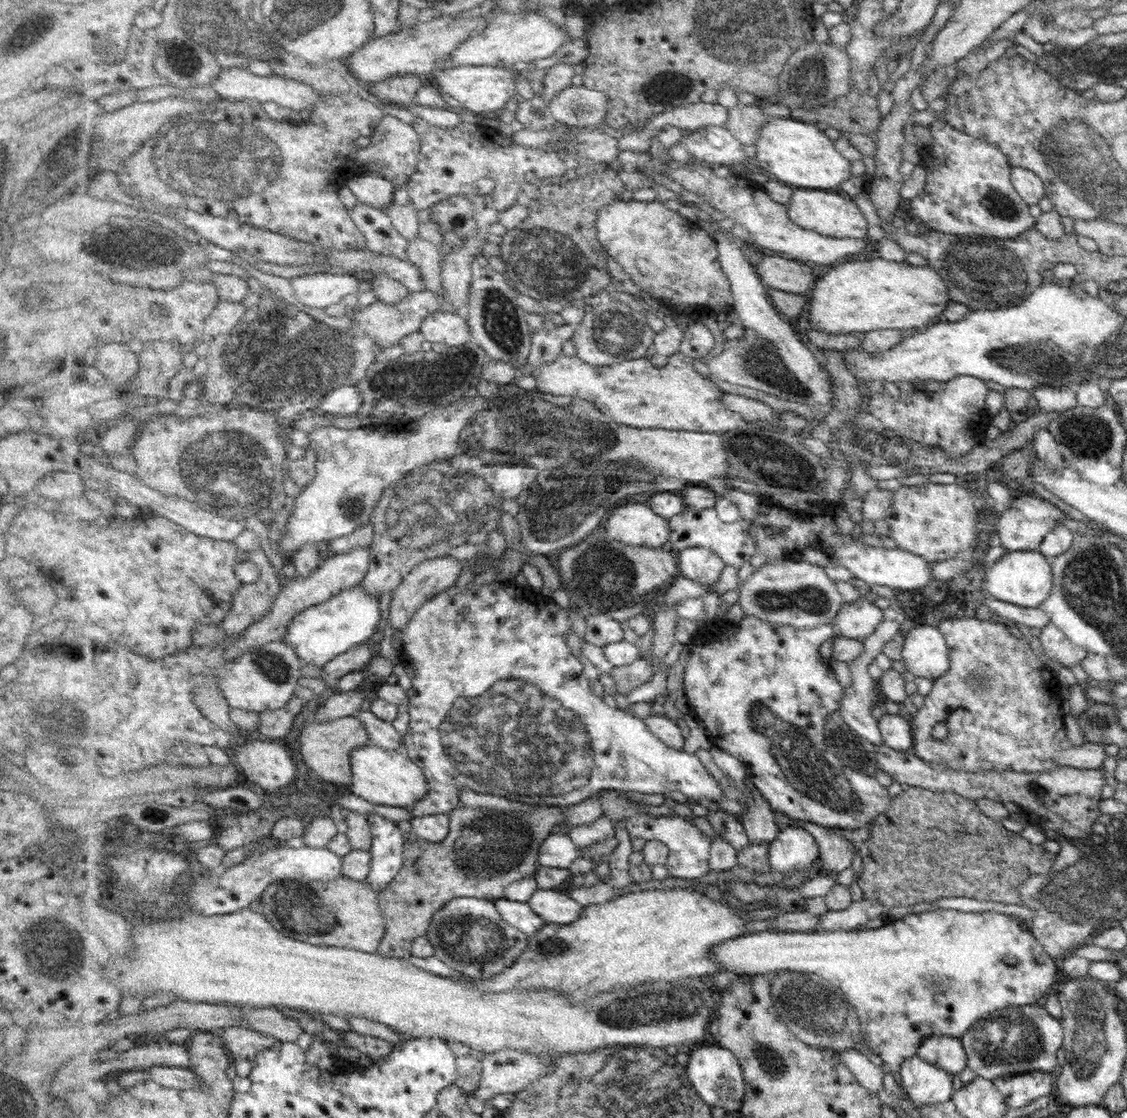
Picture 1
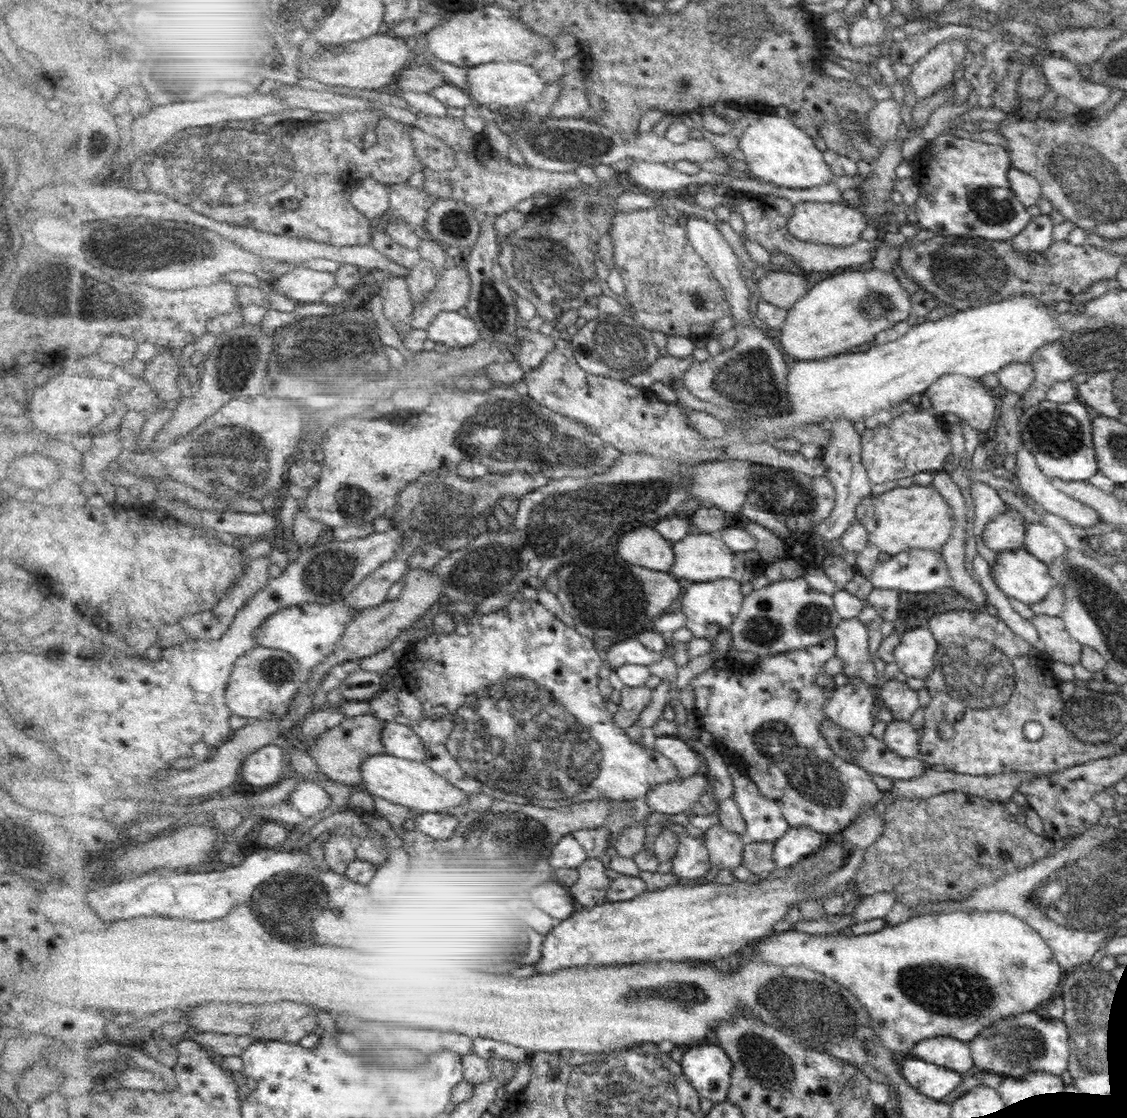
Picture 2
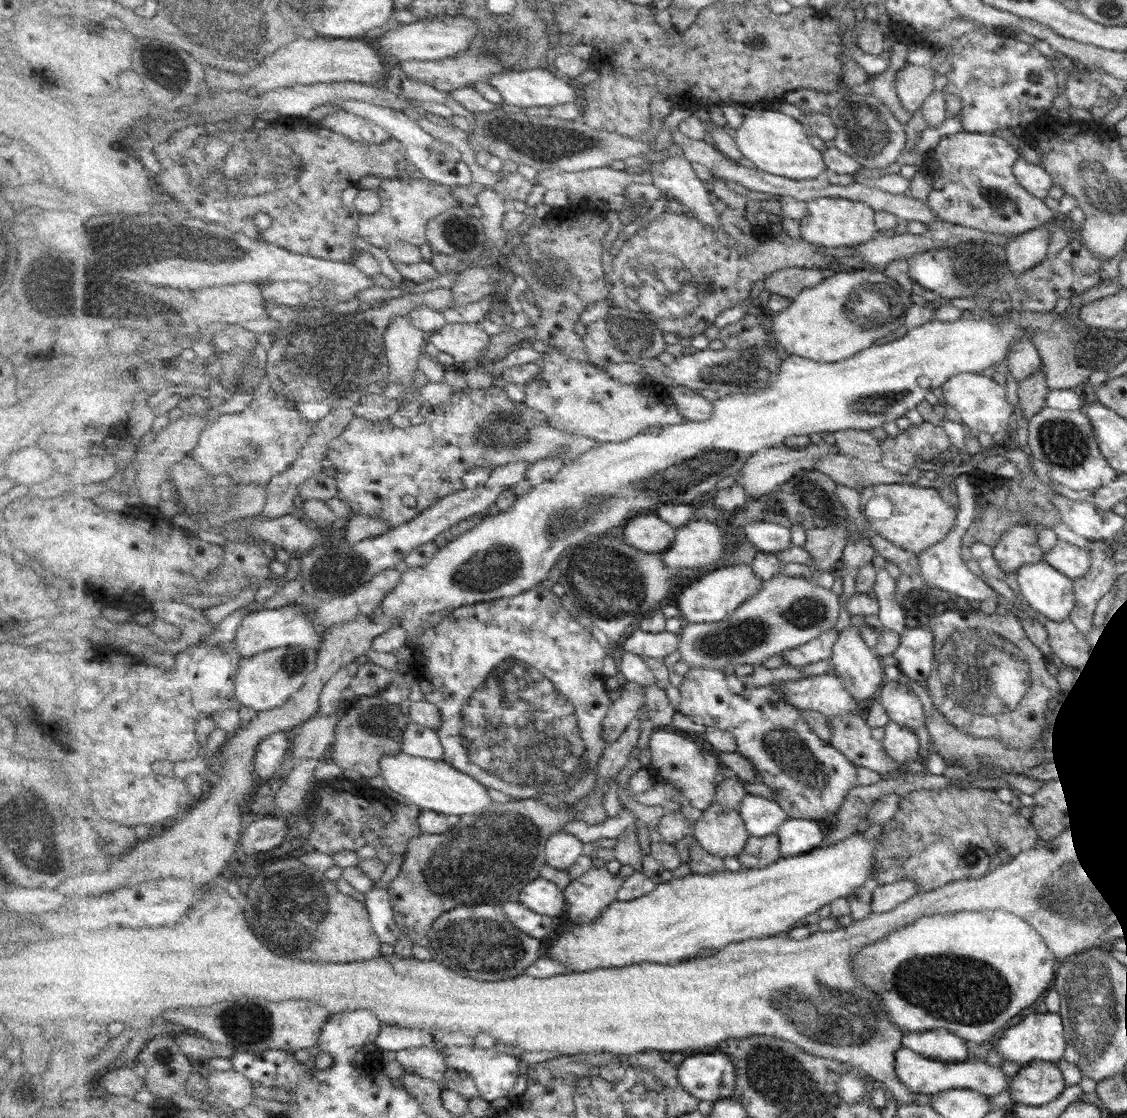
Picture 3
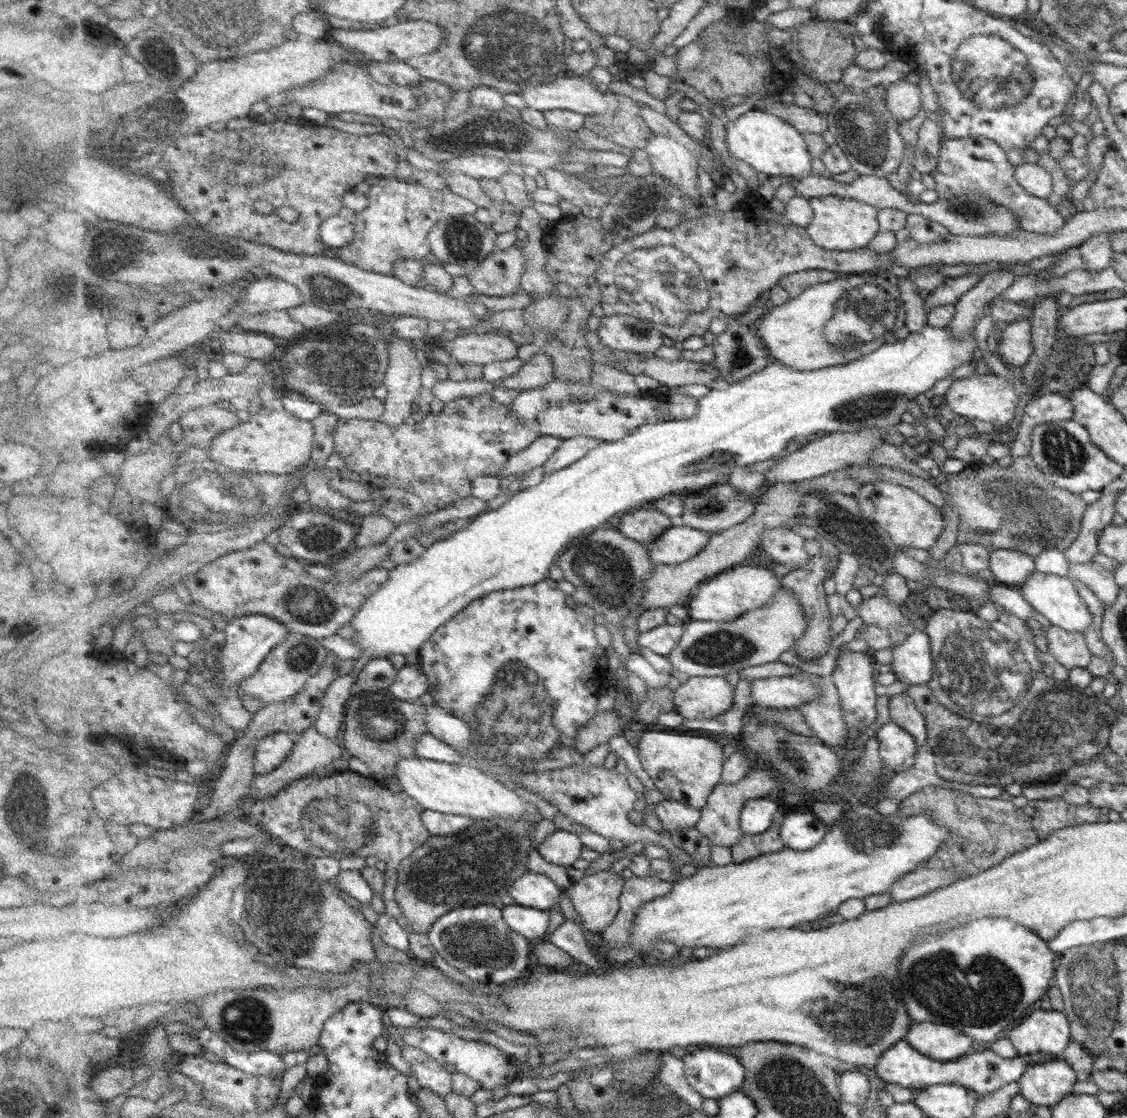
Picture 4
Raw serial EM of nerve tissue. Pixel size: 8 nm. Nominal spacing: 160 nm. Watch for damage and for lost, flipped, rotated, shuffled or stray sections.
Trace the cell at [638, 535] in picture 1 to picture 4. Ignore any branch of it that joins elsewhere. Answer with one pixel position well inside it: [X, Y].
[648, 525]

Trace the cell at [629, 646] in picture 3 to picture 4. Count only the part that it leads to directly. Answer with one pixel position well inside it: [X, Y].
[666, 640]

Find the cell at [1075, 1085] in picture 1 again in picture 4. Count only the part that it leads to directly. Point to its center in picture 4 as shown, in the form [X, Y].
[1106, 990]

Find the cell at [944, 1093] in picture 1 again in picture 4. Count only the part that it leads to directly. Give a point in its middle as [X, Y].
[983, 1072]

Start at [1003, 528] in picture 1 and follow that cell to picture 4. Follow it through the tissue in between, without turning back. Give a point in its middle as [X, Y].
[1010, 568]

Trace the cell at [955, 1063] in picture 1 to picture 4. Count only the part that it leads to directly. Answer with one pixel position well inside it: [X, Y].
[942, 1043]

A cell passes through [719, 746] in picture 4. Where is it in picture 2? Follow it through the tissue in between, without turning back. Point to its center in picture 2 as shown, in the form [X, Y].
[682, 754]

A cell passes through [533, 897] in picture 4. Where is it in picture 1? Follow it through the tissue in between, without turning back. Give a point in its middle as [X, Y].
[554, 905]

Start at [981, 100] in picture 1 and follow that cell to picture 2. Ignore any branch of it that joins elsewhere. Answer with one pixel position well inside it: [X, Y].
[1087, 169]

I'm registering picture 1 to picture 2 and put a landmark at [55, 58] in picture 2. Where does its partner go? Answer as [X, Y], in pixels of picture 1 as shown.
[57, 49]

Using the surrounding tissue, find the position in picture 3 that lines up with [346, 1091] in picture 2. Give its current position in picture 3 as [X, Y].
[337, 1100]

